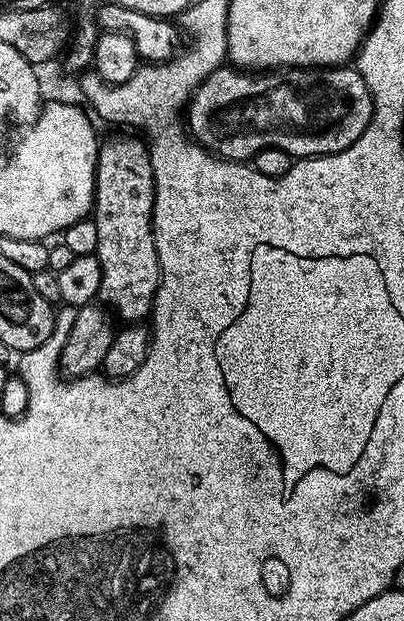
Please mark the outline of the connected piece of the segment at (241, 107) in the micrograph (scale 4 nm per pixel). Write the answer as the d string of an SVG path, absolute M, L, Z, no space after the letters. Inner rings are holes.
M222 64L218 70L206 76L201 81L201 85L194 90L187 107L188 129L191 131L192 137L200 142L210 154L216 154L217 157L224 158L230 162L248 163L250 160L256 159L260 150L281 150L293 160L321 158L325 154L338 154L347 148L351 148L351 144L355 144L355 140L359 140L359 136L363 136L363 132L369 127L369 122L373 118L373 91L370 83L367 81L366 75L364 78L359 71L352 70L351 67L352 65L346 64L344 66L321 69L285 68L280 72L265 72L258 76L253 72L242 72L229 64Z

